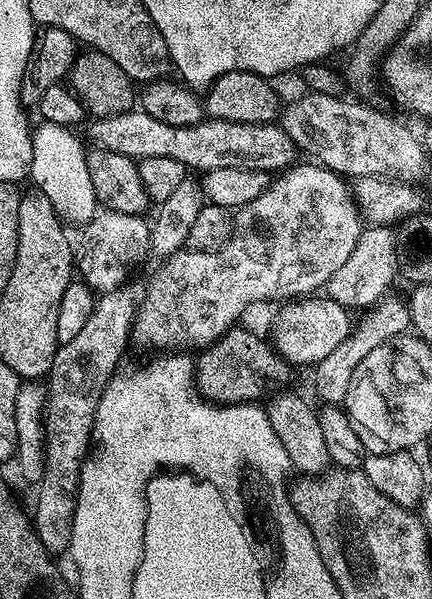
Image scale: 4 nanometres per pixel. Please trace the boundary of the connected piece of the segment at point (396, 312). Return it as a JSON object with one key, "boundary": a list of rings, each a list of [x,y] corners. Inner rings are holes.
{"boundary":[[[393,296],[378,302],[376,306],[372,307],[371,314],[373,314],[371,322],[361,325],[358,323],[348,338],[339,344],[335,352],[324,357],[315,366],[317,375],[313,378],[313,386],[317,389],[318,396],[327,402],[326,404],[344,403],[347,388],[351,388],[351,376],[355,376],[355,368],[359,368],[363,356],[367,356],[367,352],[371,352],[371,348],[379,348],[384,342],[393,342],[410,329],[408,305],[404,301],[396,302]]]}

